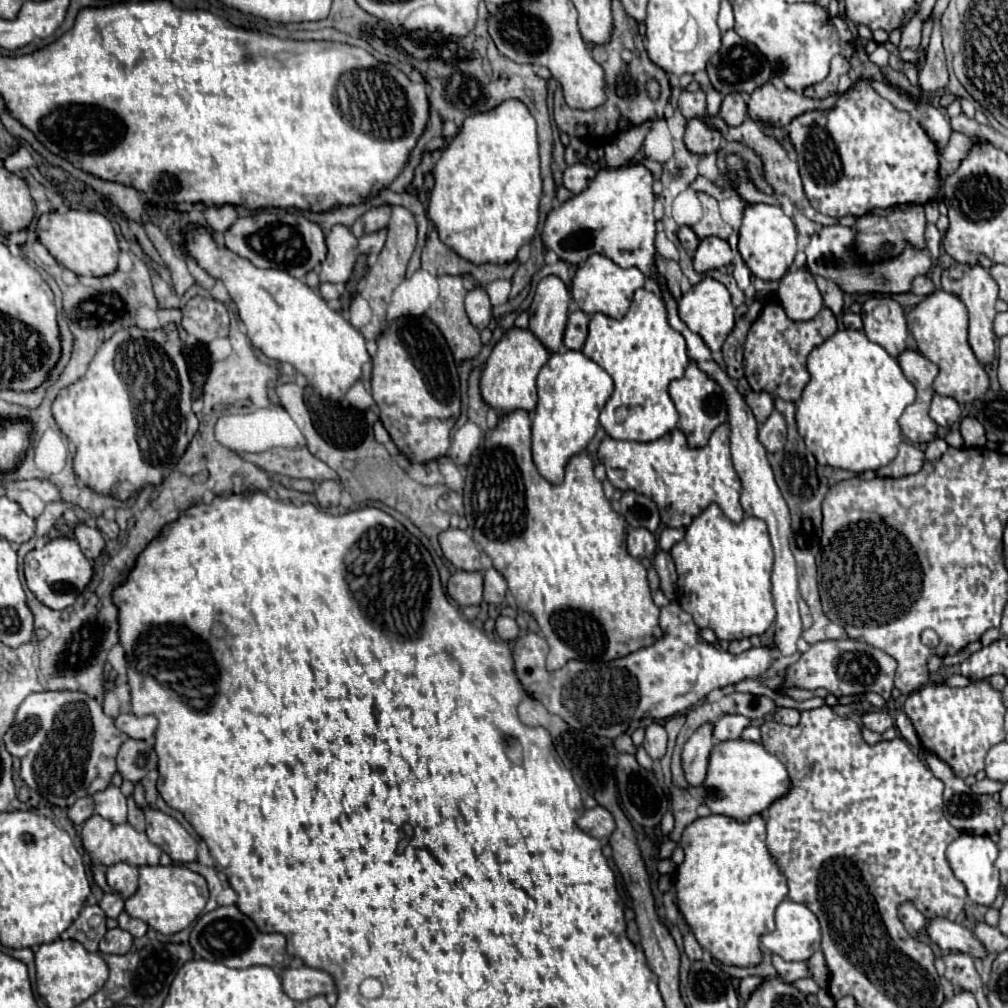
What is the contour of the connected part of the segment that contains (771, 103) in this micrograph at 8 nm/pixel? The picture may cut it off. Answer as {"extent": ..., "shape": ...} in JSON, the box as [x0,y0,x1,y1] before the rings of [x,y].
{"extent":[748,83,822,127],"shape":[[[764,83],[762,87],[758,87],[748,101],[750,119],[780,127],[788,125],[794,117],[812,109],[822,109],[822,101],[810,99],[790,89],[778,91],[772,83]]]}

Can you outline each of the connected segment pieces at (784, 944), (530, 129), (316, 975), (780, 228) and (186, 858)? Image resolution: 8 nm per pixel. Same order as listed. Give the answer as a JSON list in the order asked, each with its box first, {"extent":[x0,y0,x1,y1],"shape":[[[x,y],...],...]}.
[{"extent":[760,899,820,961],"shape":[[[784,899],[776,909],[776,929],[760,941],[784,961],[806,961],[820,949],[820,925],[806,905]]]},{"extent":[428,99,542,263],"shape":[[[508,99],[494,111],[480,111],[464,119],[458,135],[446,145],[434,167],[434,189],[428,217],[434,221],[440,239],[472,263],[508,263],[524,241],[530,241],[538,225],[538,203],[542,197],[540,155],[536,121],[520,99]]]},{"extent":[282,967,336,1001],"shape":[[[300,967],[300,969],[284,969],[282,973],[282,987],[286,995],[294,1001],[304,1001],[314,995],[326,995],[336,991],[334,979],[330,973],[314,967]]]},{"extent":[738,203,798,281],"shape":[[[766,203],[750,205],[744,211],[738,251],[754,277],[760,277],[764,281],[782,279],[790,269],[790,265],[794,263],[794,257],[798,251],[796,225],[788,215],[784,215],[784,211],[778,205],[766,205]]]},{"extent":[146,809,196,863],"shape":[[[146,809],[146,835],[152,843],[160,845],[174,863],[194,863],[196,855],[196,839],[170,815],[164,815],[158,809]]]}]

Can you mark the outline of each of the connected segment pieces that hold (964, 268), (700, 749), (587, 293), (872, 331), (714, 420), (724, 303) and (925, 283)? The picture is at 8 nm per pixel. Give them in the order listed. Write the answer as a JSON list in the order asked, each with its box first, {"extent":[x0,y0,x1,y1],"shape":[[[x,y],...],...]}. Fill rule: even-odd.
[{"extent":[942,265,998,365],"shape":[[[958,265],[958,269],[962,271],[960,281],[952,281],[948,277],[948,269],[942,271],[942,289],[948,291],[948,293],[958,295],[960,301],[968,307],[968,313],[970,313],[968,341],[970,341],[970,347],[972,347],[974,355],[980,359],[980,363],[988,365],[994,359],[994,351],[996,351],[996,343],[994,343],[996,337],[994,337],[994,331],[992,331],[992,321],[996,317],[994,303],[998,299],[998,285],[982,265]]]},{"extent":[682,723,712,787],"shape":[[[704,723],[686,741],[682,751],[682,769],[690,787],[700,787],[704,783],[710,749],[712,749],[712,723]]]},{"extent":[572,253,646,319],"shape":[[[594,253],[584,261],[584,265],[578,267],[578,271],[572,279],[572,297],[574,297],[576,305],[588,315],[604,313],[612,319],[622,319],[630,307],[634,291],[644,285],[644,279],[646,277],[640,269],[636,269],[636,267],[622,269],[612,259],[608,259],[606,255]]]},{"extent":[862,297,908,357],"shape":[[[890,297],[868,299],[862,305],[862,321],[864,321],[866,337],[872,343],[878,343],[880,347],[884,347],[892,357],[898,357],[906,349],[908,327],[906,327],[906,319],[904,319],[904,309],[898,301],[894,301]],[[878,305],[888,305],[888,309],[890,309],[886,323],[880,323],[872,317],[872,311]]]},{"extent":[670,361,728,447],"shape":[[[690,361],[690,365],[686,367],[686,373],[682,379],[676,379],[670,383],[670,397],[680,413],[678,427],[686,433],[690,447],[704,447],[708,443],[710,433],[718,425],[726,423],[726,419],[728,419],[722,387],[714,379],[710,379],[694,361]]]},{"extent":[678,277,734,353],"shape":[[[704,277],[700,283],[696,283],[688,293],[682,295],[682,299],[678,301],[678,315],[680,319],[688,325],[688,329],[696,335],[700,335],[704,339],[704,343],[708,345],[708,349],[712,353],[718,353],[722,349],[724,339],[728,337],[728,333],[734,327],[734,305],[730,299],[728,289],[712,279],[712,277]]]},{"extent":[910,275,934,295],"shape":[[[918,275],[918,277],[912,279],[912,289],[910,291],[916,293],[916,295],[930,295],[934,291],[934,285],[926,275]]]}]

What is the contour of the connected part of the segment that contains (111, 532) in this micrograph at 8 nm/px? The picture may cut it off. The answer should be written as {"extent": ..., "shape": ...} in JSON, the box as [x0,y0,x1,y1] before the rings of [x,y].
{"extent":[96,517,118,539],"shape":[[[98,517],[96,525],[98,525],[98,529],[100,529],[102,533],[106,533],[110,539],[114,539],[114,537],[118,535],[118,525],[116,525],[116,521],[110,521],[110,519],[106,519],[106,517]]]}

